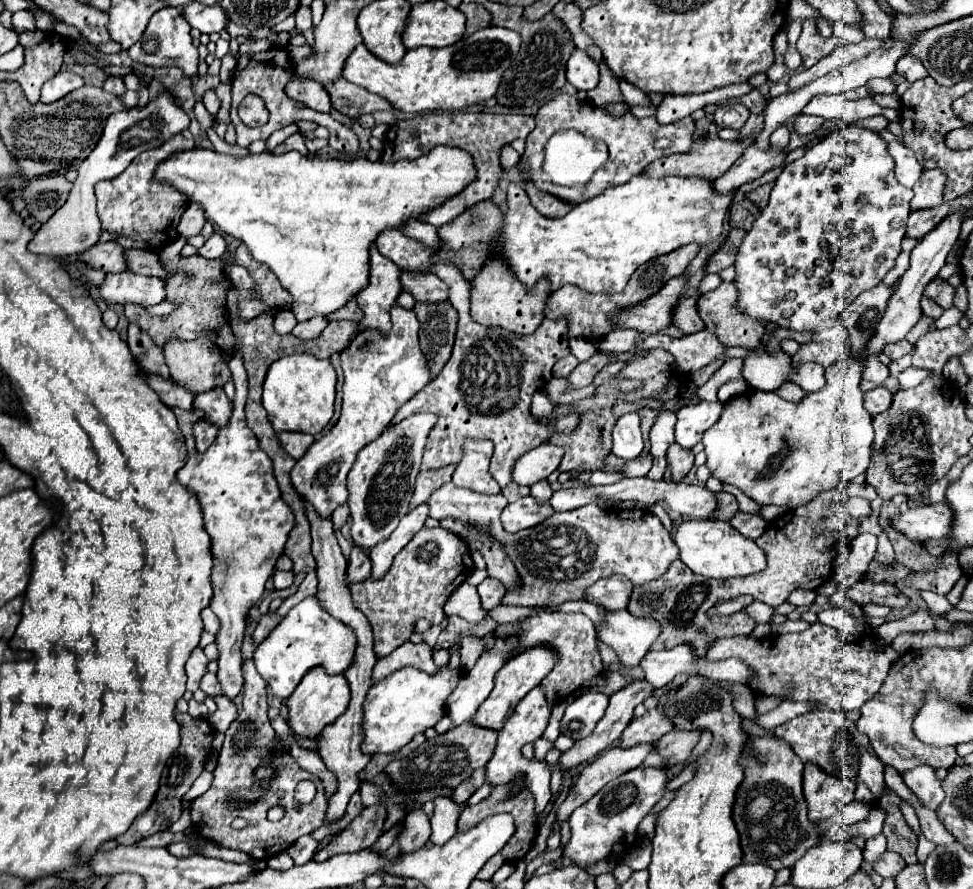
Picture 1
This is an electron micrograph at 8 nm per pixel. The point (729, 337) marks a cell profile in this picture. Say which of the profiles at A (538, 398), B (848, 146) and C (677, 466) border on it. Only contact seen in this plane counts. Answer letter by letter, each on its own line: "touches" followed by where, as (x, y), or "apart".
A: apart
B: touches (744, 312)
C: apart

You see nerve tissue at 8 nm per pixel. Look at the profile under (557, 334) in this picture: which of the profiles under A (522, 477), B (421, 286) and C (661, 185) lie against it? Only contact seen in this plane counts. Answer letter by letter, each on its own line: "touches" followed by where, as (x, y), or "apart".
A: touches (519, 456)
B: touches (443, 282)
C: touches (455, 268)

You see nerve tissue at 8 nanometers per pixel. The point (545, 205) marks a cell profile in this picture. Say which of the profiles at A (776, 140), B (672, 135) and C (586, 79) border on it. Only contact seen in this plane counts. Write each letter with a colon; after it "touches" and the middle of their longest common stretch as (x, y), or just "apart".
A: apart
B: touches (545, 191)
C: apart

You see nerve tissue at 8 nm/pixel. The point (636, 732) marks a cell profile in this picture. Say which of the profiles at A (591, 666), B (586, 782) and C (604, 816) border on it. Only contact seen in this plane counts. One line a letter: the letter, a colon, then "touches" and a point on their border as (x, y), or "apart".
A: apart
B: touches (634, 746)
C: apart

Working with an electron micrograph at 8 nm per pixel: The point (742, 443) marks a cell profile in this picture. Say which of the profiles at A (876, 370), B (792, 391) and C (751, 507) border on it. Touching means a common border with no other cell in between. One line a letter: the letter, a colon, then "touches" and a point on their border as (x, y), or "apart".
A: touches (862, 369)
B: touches (788, 400)
C: touches (743, 492)

